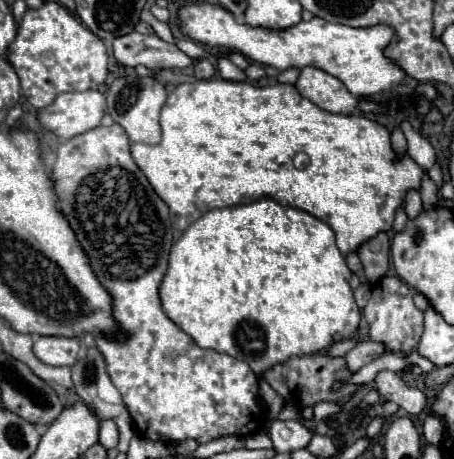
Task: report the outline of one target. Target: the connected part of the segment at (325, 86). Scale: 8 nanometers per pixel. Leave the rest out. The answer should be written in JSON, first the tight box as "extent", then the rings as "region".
{"extent":[296,67,358,115],"region":[[[302,67],[296,89],[302,97],[330,113],[348,115],[358,107],[358,99],[342,85],[342,81],[318,67]]]}

